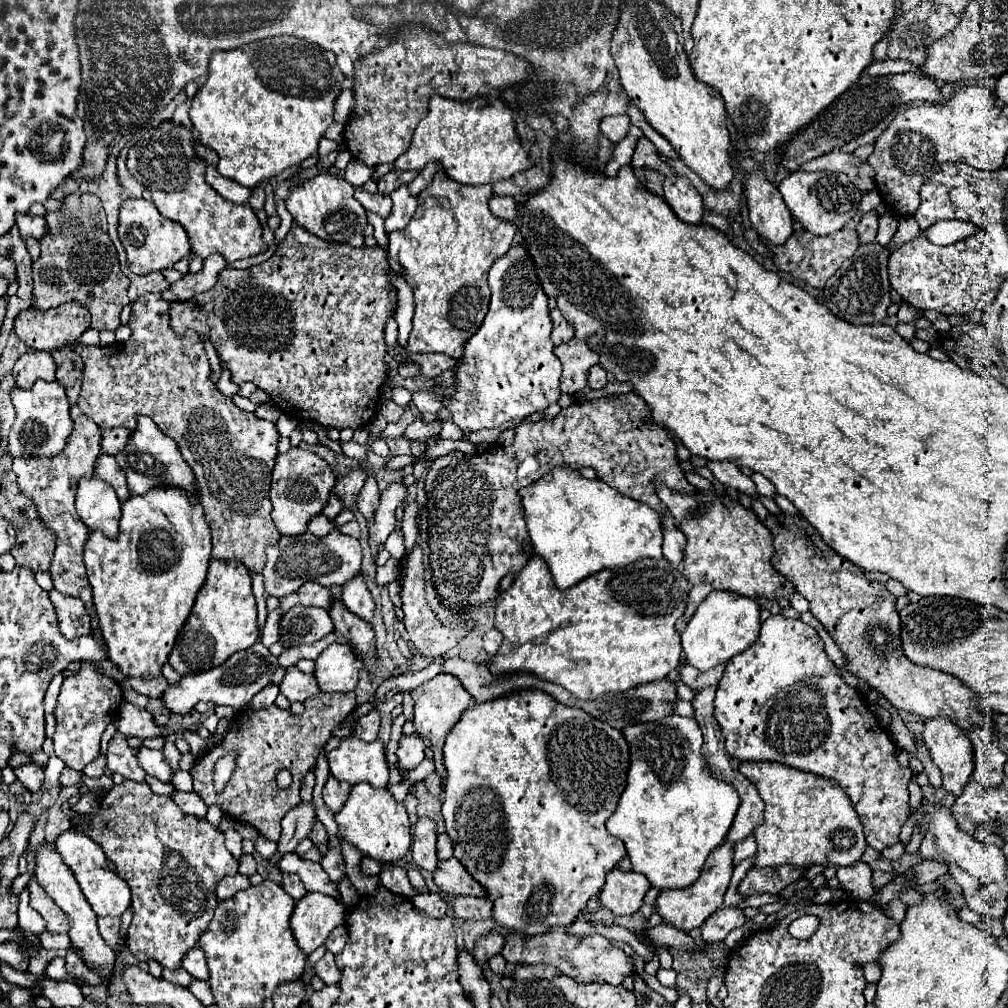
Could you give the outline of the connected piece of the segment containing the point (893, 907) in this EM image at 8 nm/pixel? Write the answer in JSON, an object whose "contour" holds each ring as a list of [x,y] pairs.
{"contour":[[[893,899],[891,903],[887,903],[885,907],[885,913],[891,917],[891,919],[897,919],[901,921],[905,917],[905,911],[907,911],[907,905],[905,903],[899,903],[899,899]]]}

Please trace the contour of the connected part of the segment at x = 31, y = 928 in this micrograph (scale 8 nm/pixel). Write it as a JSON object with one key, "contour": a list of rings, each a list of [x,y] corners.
{"contour":[[[25,887],[19,895],[21,899],[21,909],[19,909],[19,929],[25,933],[41,935],[45,931],[45,921],[43,917],[29,905],[29,889]]]}

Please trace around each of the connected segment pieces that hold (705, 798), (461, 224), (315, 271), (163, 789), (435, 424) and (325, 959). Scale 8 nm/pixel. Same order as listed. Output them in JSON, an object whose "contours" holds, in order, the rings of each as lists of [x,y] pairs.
{"contours":[[[[669,715],[661,721],[639,723],[621,729],[631,749],[631,767],[627,771],[627,785],[617,803],[615,813],[607,819],[609,835],[619,837],[627,849],[631,871],[643,873],[657,889],[683,889],[697,881],[701,867],[709,853],[719,847],[739,809],[739,795],[731,783],[713,777],[709,763],[701,755],[701,727],[695,719]]],[[[439,169],[431,185],[419,193],[419,207],[409,225],[387,235],[389,255],[401,263],[415,293],[409,351],[445,353],[461,359],[467,339],[481,327],[489,307],[487,271],[499,255],[509,251],[517,233],[513,223],[491,213],[491,195],[491,185],[461,185]]],[[[291,227],[291,231],[287,233],[285,241],[277,247],[277,251],[273,253],[273,257],[261,265],[253,265],[247,267],[243,271],[239,269],[223,269],[219,273],[217,283],[207,291],[201,293],[189,301],[177,301],[171,303],[171,327],[175,331],[187,331],[187,329],[195,329],[197,333],[205,335],[209,333],[211,343],[215,345],[215,349],[219,351],[221,359],[227,363],[229,371],[231,371],[231,379],[241,385],[245,381],[255,383],[257,387],[261,387],[271,401],[289,417],[297,419],[297,421],[317,421],[329,429],[359,429],[365,423],[365,413],[369,413],[369,421],[375,417],[377,413],[377,405],[381,399],[381,387],[387,379],[387,371],[385,371],[385,355],[387,355],[387,343],[383,339],[383,329],[389,317],[395,315],[397,309],[397,289],[389,283],[389,263],[387,263],[387,251],[381,245],[375,247],[351,247],[347,243],[327,243],[323,239],[315,239],[309,231],[303,231],[301,227]]],[[[147,775],[145,781],[154,793],[170,796],[173,792],[176,792],[171,783],[163,783],[155,777]]],[[[415,419],[407,431],[405,431],[405,437],[409,441],[427,441],[431,437],[435,437],[439,431],[441,431],[441,419],[433,419],[433,421],[423,421],[423,419]]],[[[327,951],[317,963],[315,963],[315,973],[317,977],[321,977],[327,985],[335,985],[341,981],[341,973],[339,967],[335,965],[335,955],[331,951]]]]}

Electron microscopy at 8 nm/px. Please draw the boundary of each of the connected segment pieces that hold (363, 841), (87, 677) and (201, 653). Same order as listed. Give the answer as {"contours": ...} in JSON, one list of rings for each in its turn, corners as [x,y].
{"contours":[[[[369,783],[353,785],[349,799],[341,807],[341,811],[335,813],[335,823],[339,825],[339,833],[345,841],[353,843],[363,855],[383,863],[401,861],[411,845],[409,817],[405,805],[395,801],[391,793],[373,793],[373,787]]],[[[83,661],[77,673],[63,673],[63,685],[55,707],[57,729],[53,735],[55,755],[65,761],[73,771],[83,771],[93,759],[99,757],[99,741],[105,727],[113,721],[113,713],[119,711],[123,701],[121,683],[97,671],[95,663]]],[[[211,559],[203,587],[197,593],[195,605],[179,631],[169,655],[169,665],[179,673],[205,671],[227,661],[229,655],[251,647],[259,639],[257,607],[251,589],[251,575],[239,561]]]]}

